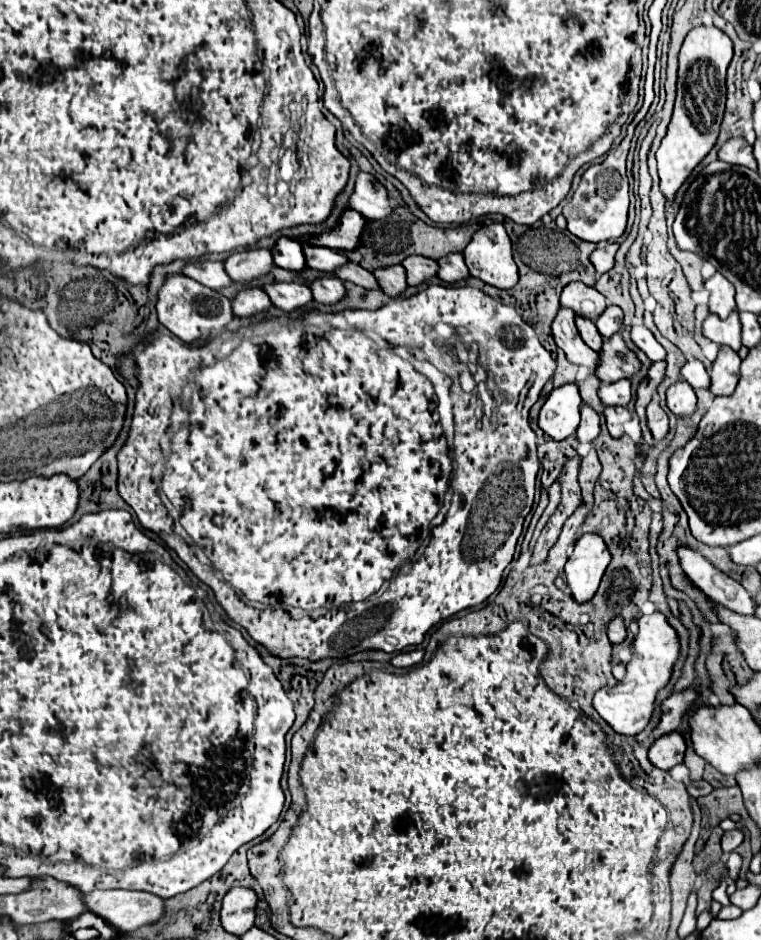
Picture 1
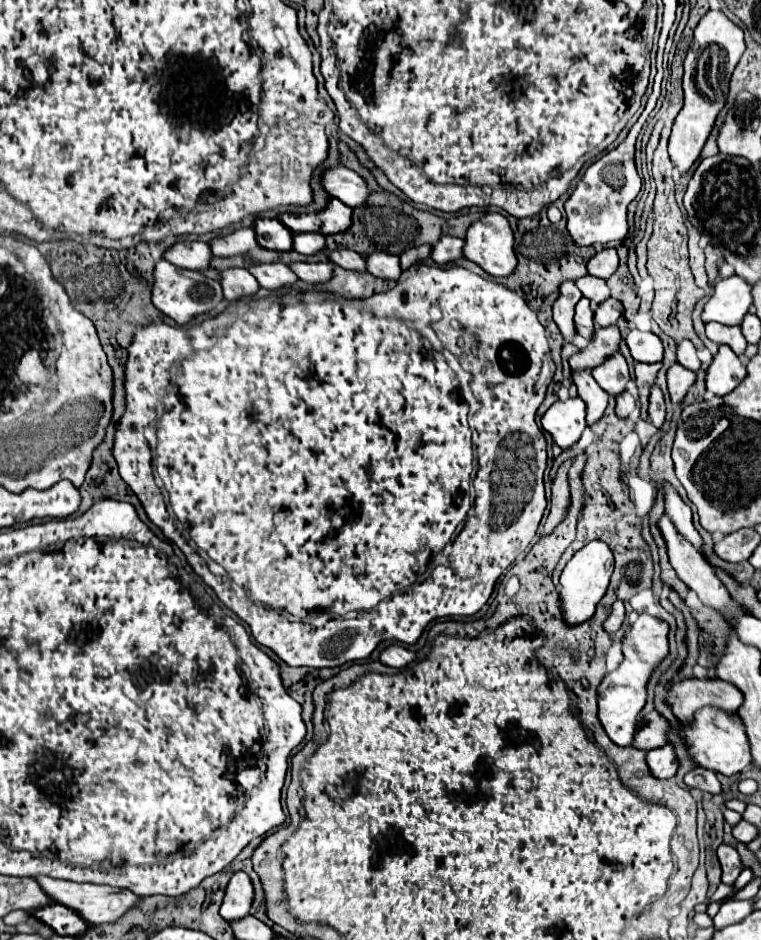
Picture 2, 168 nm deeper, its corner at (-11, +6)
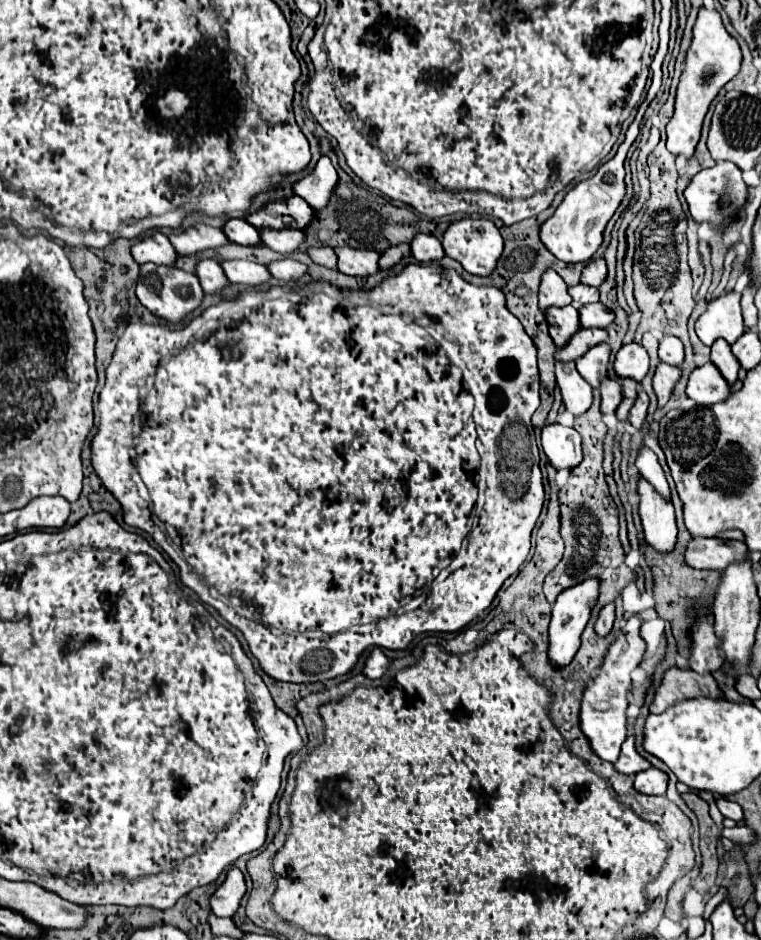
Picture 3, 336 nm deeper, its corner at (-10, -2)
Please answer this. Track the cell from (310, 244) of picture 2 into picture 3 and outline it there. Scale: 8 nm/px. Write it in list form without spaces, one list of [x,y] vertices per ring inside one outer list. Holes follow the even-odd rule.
[[[284,228],[284,230],[260,230],[260,238],[264,246],[272,248],[274,252],[280,254],[292,254],[300,248],[304,242],[304,232],[296,228]]]

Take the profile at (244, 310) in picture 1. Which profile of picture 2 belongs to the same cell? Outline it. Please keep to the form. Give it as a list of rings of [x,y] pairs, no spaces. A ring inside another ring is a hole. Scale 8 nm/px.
[[[227,268],[227,270],[223,270],[219,284],[223,288],[225,300],[229,300],[229,302],[239,300],[241,296],[251,296],[259,288],[259,284],[253,280],[253,276],[245,268]]]

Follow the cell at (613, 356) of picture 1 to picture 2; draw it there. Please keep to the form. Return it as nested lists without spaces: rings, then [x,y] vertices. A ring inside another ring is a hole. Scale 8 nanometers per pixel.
[[[607,326],[607,328],[595,328],[593,338],[589,340],[587,348],[573,354],[569,358],[569,366],[571,368],[593,368],[593,364],[601,364],[601,360],[605,360],[605,356],[609,356],[609,352],[619,350],[619,328],[617,326]]]

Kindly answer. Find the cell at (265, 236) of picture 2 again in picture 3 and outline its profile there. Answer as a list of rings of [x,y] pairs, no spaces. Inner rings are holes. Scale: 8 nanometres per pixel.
[[[232,218],[232,220],[228,220],[226,226],[224,226],[224,234],[234,244],[242,244],[242,246],[262,246],[260,230],[254,228],[252,224],[248,224],[244,218]]]

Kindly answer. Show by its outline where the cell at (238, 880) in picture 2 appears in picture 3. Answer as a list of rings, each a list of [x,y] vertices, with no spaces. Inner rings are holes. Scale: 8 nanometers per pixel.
[[[232,866],[228,870],[228,876],[226,876],[224,884],[210,898],[212,912],[220,918],[232,918],[238,912],[240,900],[244,898],[244,894],[246,894],[244,876],[236,866]]]

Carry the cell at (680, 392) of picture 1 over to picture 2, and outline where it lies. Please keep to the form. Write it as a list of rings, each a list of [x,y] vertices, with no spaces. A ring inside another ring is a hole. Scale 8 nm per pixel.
[[[673,364],[667,370],[667,388],[669,388],[671,402],[679,404],[683,400],[683,396],[687,394],[687,390],[693,386],[693,382],[695,382],[695,372],[681,368],[681,364]]]

